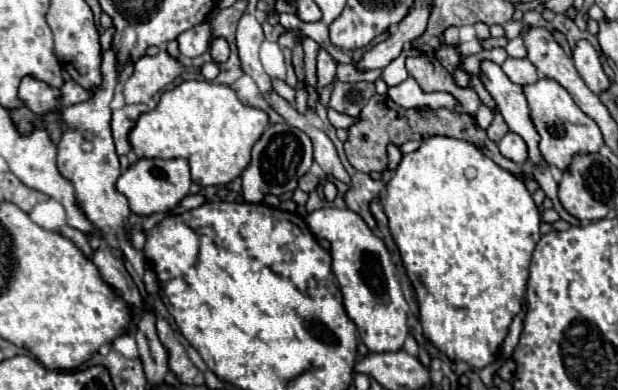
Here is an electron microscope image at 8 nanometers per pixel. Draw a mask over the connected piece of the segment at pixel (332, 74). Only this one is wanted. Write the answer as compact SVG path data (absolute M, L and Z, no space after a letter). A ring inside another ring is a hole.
M323 48L317 55L317 85L321 89L333 82L336 78L337 63L332 56Z

